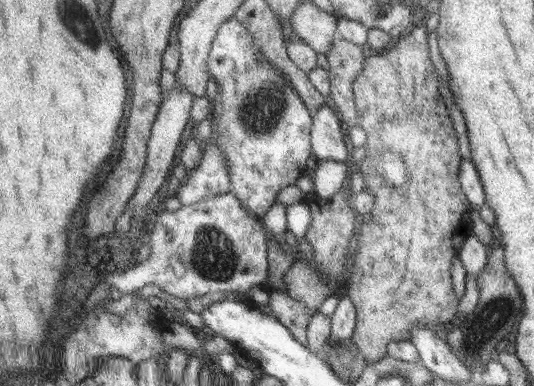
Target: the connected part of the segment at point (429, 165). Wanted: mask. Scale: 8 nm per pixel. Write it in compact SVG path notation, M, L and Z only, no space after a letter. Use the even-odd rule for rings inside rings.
M372 51L370 56L366 58L364 63L364 68L361 70L361 73L353 80L352 83L355 92L355 101L356 101L355 105L356 105L357 118L358 118L357 125L361 126L366 131L366 136L367 136L367 141L366 144L364 145L364 148L366 149L365 158L361 160L355 166L354 169L356 171L363 172L363 176L367 183L365 190L367 190L370 194L372 194L375 197L375 204L373 210L371 210L369 216L367 216L364 224L362 225L362 227L360 227L360 232L358 233L358 240L359 240L358 253L354 255L354 267L352 267L352 271L350 272L350 277L348 277L347 285L345 285L343 288L344 288L344 294L351 298L353 305L356 308L357 325L355 327L353 336L350 338L350 341L353 343L353 345L355 345L355 348L359 350L359 353L363 356L363 359L365 360L365 364L369 367L371 367L373 364L377 364L379 360L383 360L383 358L385 358L388 355L387 349L389 348L390 344L393 344L395 341L410 340L411 335L413 335L411 334L411 329L413 329L413 327L419 327L419 325L425 325L425 327L436 328L437 326L449 324L449 322L452 321L453 317L455 317L455 315L458 315L459 299L457 297L457 294L455 293L455 290L453 289L451 266L452 266L452 261L458 257L458 249L461 247L461 244L465 241L465 239L467 239L467 237L469 237L473 233L474 210L473 210L473 206L470 204L470 200L466 197L465 191L462 189L462 180L459 177L459 168L460 165L462 164L463 159L459 153L456 131L452 126L452 121L449 121L449 115L447 115L447 111L445 111L445 105L443 105L443 97L439 95L439 89L437 89L437 79L435 79L433 75L423 75L423 77L419 79L417 75L419 75L419 73L399 73L399 71L397 71L397 69L395 69L395 67L391 65L391 61L389 61L389 57L387 57L387 55L373 54ZM389 153L391 153L391 157L395 157L395 159L399 159L399 161L403 161L403 163L407 163L407 169L405 169L405 171L403 171L403 169L399 169L399 175L403 175L403 173L405 173L405 177L407 177L407 181L405 181L405 183L401 183L399 187L391 187L391 207L389 207L389 181L387 181L387 177L385 177L385 175L381 175L381 173L377 171L377 169L379 169L379 163L381 163L381 159L385 159L385 157L389 157Z

